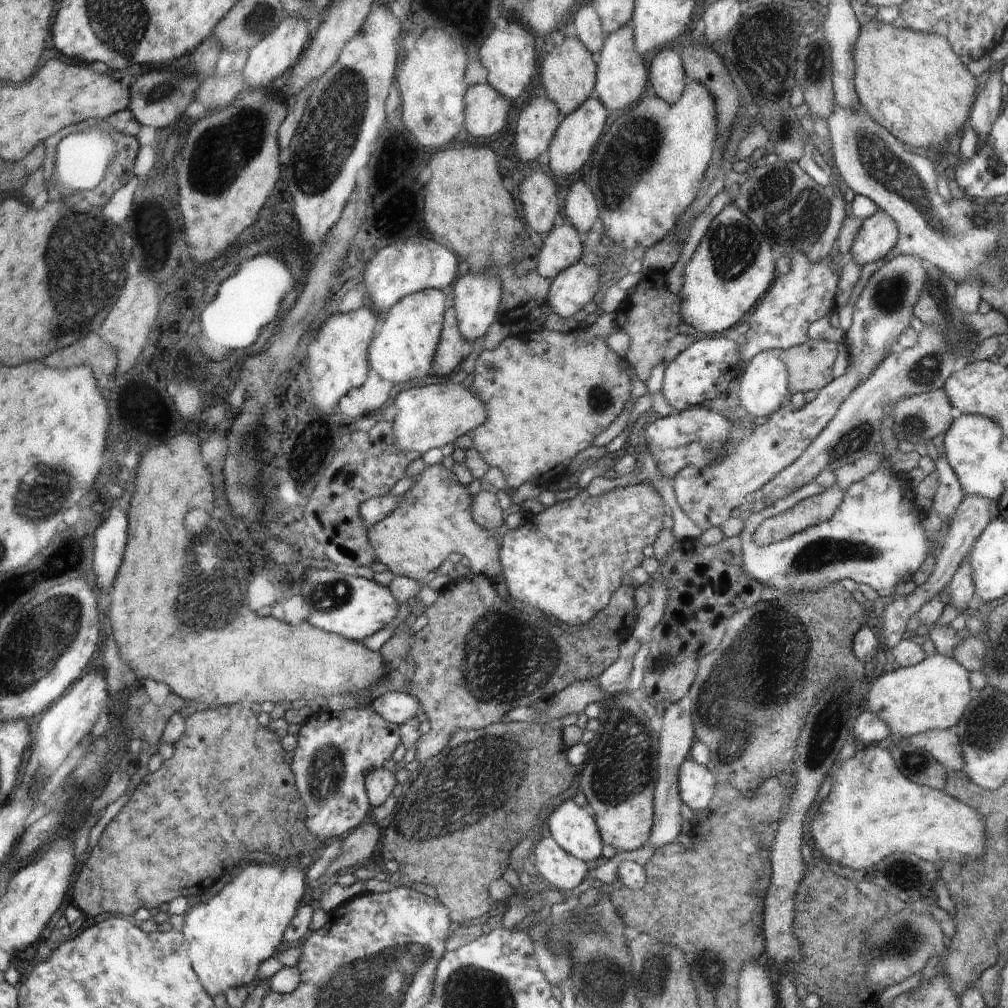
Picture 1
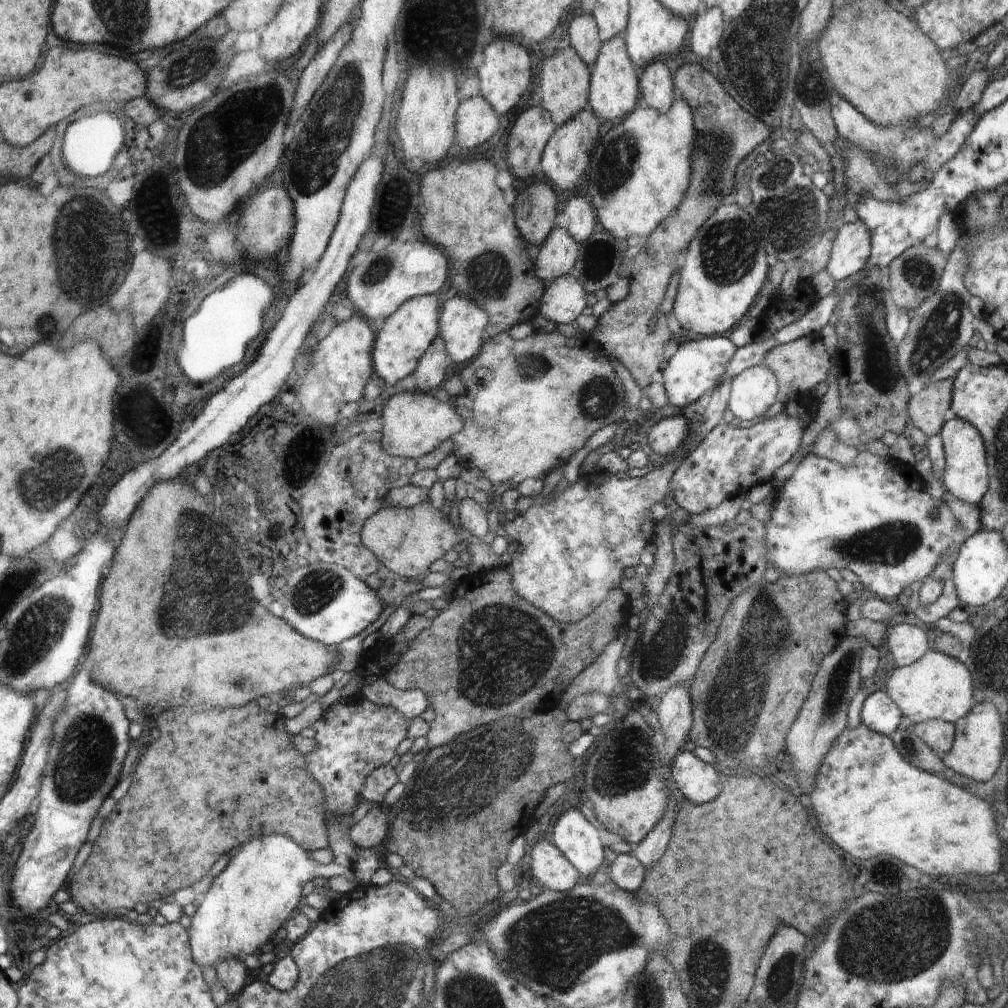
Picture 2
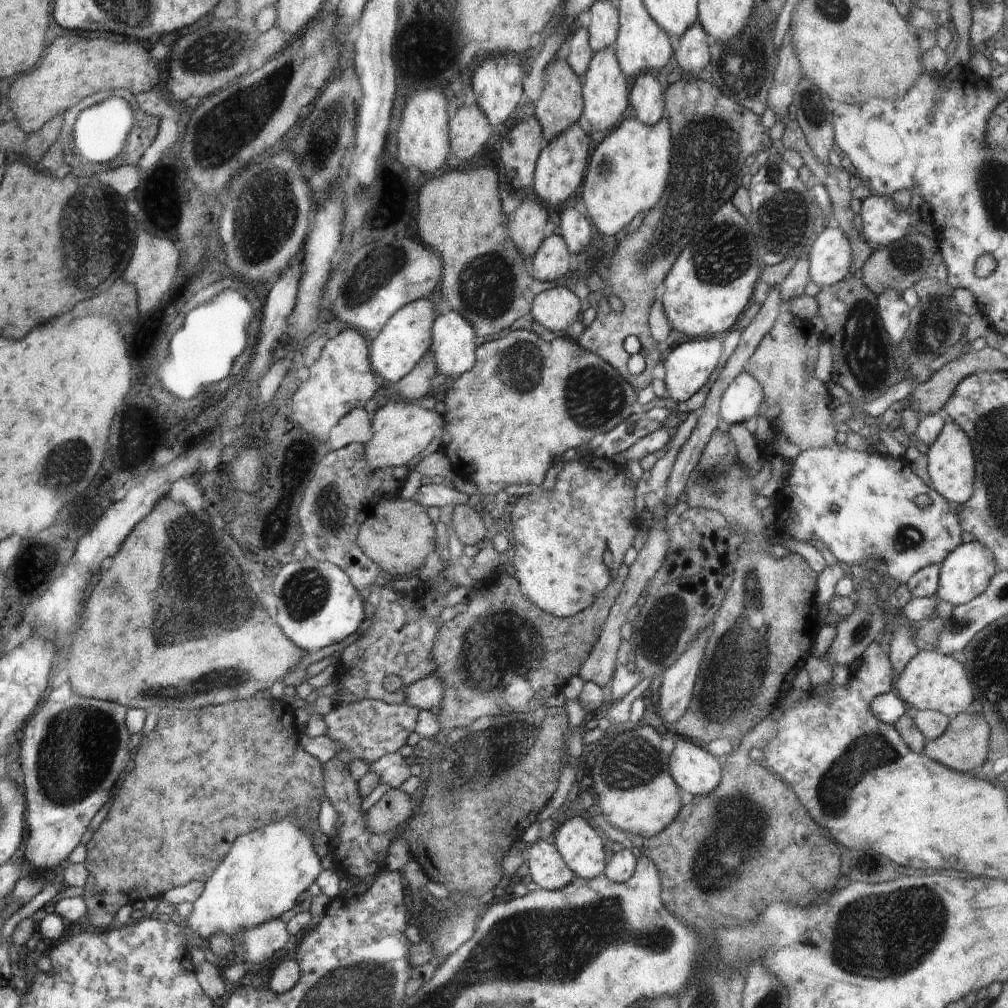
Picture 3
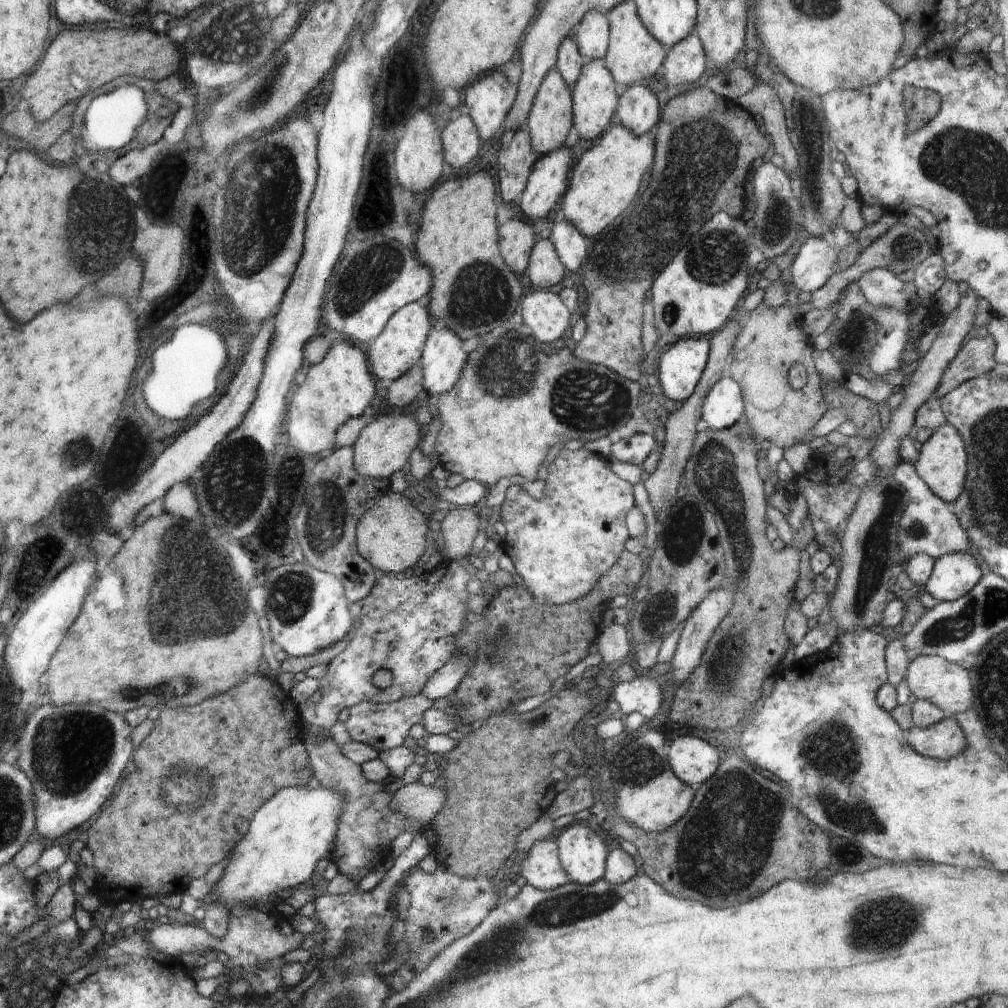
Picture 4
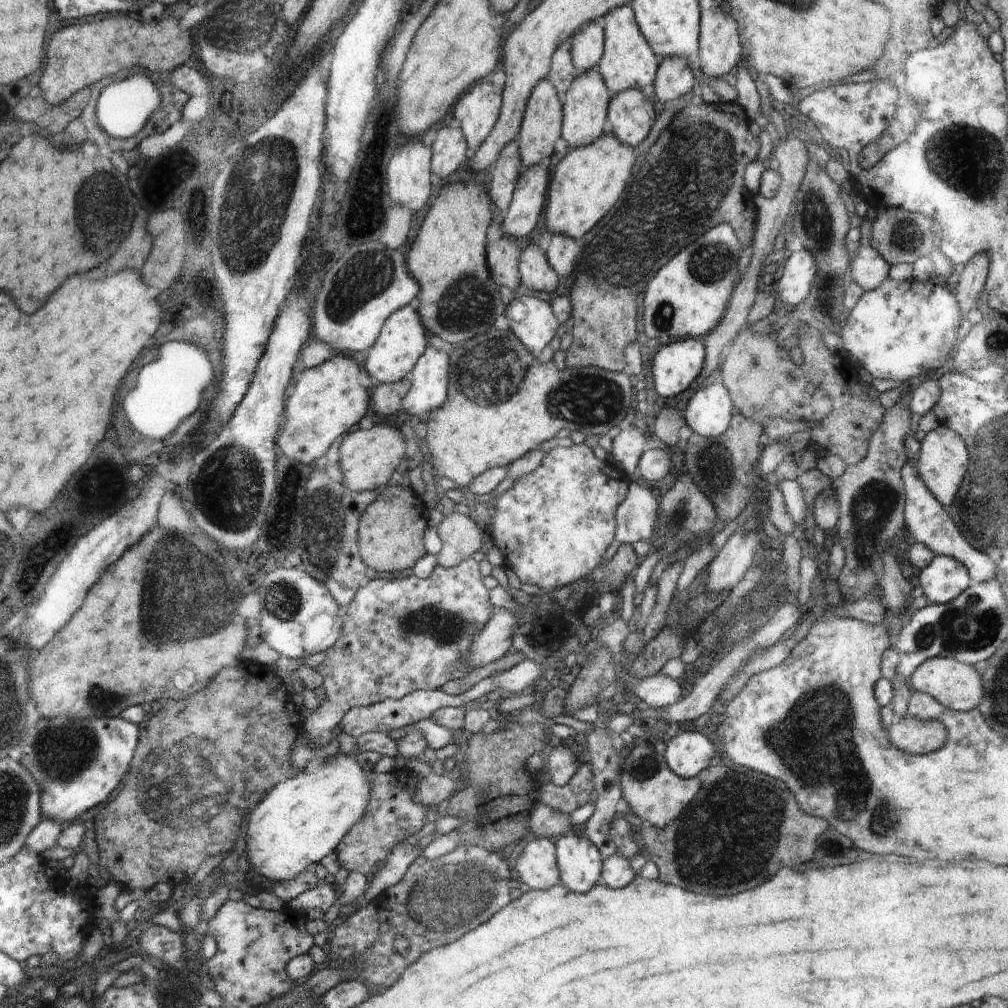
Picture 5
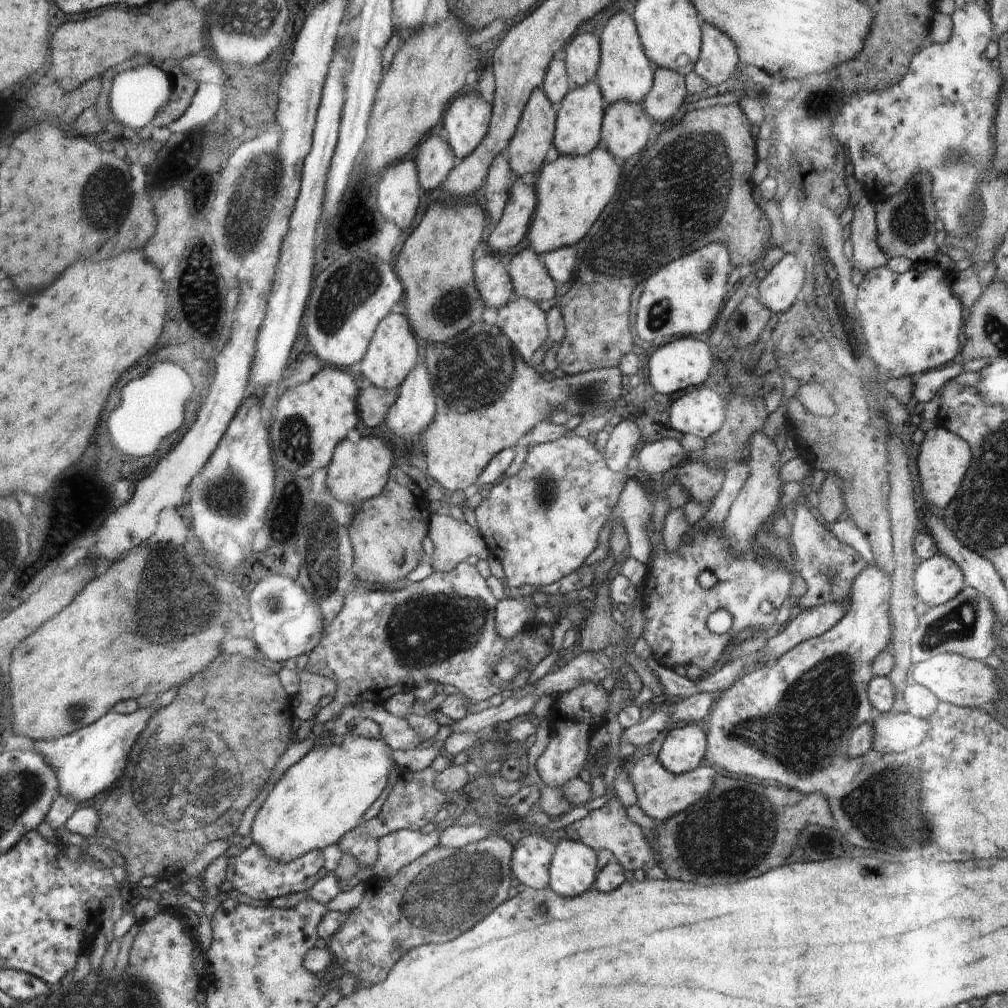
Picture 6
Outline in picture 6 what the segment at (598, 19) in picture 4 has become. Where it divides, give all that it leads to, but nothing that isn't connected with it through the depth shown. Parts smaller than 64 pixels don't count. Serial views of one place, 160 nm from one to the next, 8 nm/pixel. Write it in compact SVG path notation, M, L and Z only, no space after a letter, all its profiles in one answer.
M584 32L572 38L566 48L566 67L572 87L586 85L596 76L602 40L594 32Z

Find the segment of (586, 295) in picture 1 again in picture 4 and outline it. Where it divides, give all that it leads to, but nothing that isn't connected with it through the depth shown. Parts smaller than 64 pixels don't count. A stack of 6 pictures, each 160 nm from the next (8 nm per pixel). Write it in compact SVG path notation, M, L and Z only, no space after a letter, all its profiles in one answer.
M536 290L526 295L522 316L524 331L543 345L554 343L570 326L570 309L557 293Z

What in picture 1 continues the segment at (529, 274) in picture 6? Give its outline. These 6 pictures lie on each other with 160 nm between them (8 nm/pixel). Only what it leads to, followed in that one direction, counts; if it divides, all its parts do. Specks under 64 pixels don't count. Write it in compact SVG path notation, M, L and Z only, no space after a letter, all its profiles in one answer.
M570 224L556 227L546 236L540 248L539 272L543 278L554 279L583 258L582 236Z

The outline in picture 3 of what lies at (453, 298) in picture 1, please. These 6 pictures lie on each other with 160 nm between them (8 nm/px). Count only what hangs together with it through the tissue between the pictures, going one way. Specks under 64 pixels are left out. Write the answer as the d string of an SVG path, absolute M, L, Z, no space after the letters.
M449 311L436 318L432 329L432 354L439 365L441 378L468 372L474 366L476 334L474 326L459 312Z

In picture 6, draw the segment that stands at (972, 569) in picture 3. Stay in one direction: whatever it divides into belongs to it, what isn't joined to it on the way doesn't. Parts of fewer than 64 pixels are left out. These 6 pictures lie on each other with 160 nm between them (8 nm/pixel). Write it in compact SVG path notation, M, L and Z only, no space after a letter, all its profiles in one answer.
M940 553L919 563L914 582L919 600L929 607L944 604L966 585L962 569L949 556Z

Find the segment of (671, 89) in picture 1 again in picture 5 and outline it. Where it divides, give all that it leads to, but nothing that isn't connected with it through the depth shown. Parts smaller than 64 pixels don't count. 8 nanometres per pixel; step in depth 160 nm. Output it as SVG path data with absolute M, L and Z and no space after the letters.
M628 89L612 97L608 120L610 132L620 142L636 148L648 136L656 112L640 90Z

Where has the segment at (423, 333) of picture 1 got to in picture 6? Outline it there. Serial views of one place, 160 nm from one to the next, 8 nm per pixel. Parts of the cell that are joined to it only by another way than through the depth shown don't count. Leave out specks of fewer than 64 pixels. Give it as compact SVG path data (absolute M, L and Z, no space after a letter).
M389 312L376 327L368 345L366 354L360 361L360 372L364 374L371 384L384 390L398 389L407 374L416 366L418 360L418 344L414 340L414 334L410 332L406 316Z

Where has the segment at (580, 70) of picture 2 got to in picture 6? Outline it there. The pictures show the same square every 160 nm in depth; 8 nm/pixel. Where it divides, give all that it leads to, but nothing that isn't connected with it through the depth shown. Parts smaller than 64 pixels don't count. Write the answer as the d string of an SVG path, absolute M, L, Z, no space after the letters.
M542 87L531 94L531 100L528 101L527 108L524 109L519 129L516 130L514 139L508 145L508 150L505 150L514 177L520 178L523 174L536 172L544 162L546 150L552 146L552 138L555 138L554 120L556 120L556 112L554 112L553 104L550 104L550 101L551 99L547 97L547 93L542 90Z

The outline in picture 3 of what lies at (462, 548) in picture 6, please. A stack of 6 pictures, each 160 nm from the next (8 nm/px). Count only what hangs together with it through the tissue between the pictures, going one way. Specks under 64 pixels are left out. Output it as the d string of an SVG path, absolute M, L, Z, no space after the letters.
M468 504L454 506L450 525L457 532L463 545L476 544L480 546L486 539L487 528L482 521L482 510Z

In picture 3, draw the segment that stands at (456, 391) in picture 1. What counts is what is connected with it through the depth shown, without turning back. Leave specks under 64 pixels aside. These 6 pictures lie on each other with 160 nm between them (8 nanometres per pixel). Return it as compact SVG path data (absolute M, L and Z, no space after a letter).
M392 400L375 412L371 425L372 438L364 444L367 461L376 468L397 468L406 467L414 456L418 456L436 436L436 430L446 425L446 420L434 409L425 409L420 404L404 400Z

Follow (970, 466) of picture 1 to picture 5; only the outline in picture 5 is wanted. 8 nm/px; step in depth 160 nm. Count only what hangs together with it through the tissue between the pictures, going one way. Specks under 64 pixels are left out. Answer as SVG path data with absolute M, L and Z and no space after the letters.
M940 424L935 430L926 433L924 439L921 440L921 449L918 454L919 457L914 462L917 473L928 490L946 508L948 504L952 504L970 462L970 455L964 439L946 425Z

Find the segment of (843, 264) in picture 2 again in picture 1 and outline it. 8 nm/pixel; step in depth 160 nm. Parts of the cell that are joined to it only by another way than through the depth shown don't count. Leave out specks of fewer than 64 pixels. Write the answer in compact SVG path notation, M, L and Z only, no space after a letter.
M878 211L873 216L862 219L862 226L856 232L850 253L845 258L852 257L856 266L864 266L887 257L897 243L896 222L888 214Z

